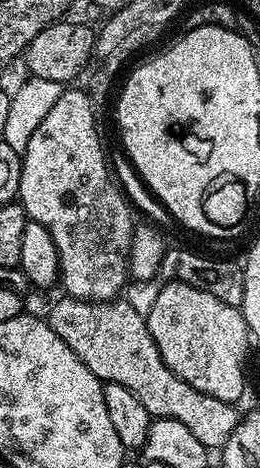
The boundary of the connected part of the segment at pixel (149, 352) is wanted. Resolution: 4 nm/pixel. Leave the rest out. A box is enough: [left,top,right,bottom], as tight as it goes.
[47,296,242,452]

